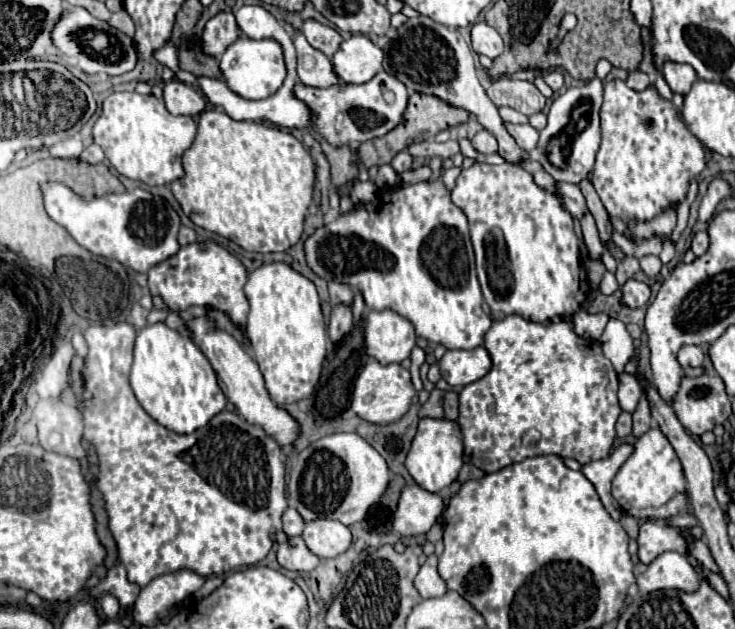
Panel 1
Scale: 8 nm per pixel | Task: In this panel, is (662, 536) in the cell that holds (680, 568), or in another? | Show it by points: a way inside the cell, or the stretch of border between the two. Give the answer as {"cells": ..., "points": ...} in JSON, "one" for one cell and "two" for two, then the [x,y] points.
{"cells":"two","points":[[645,566],[649,563],[652,563],[657,558],[657,555],[660,555],[665,551],[677,551],[677,553],[686,554]]}

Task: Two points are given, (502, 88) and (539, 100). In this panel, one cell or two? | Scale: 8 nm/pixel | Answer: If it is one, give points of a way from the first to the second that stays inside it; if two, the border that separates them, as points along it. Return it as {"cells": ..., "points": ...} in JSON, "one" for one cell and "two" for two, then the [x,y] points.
{"cells":"one","points":[[521,90]]}

